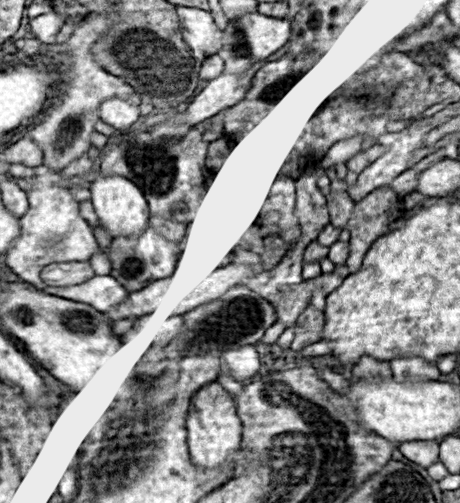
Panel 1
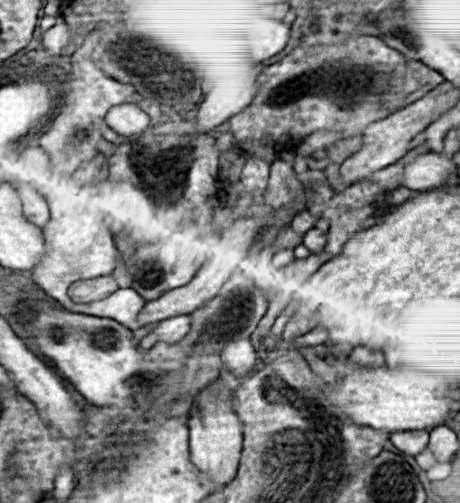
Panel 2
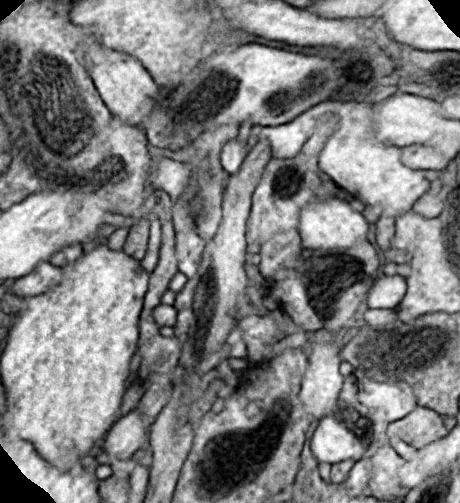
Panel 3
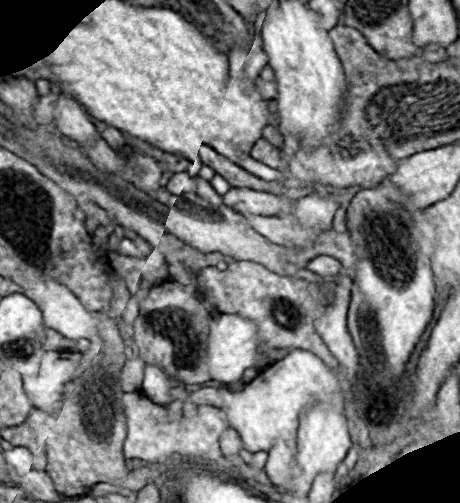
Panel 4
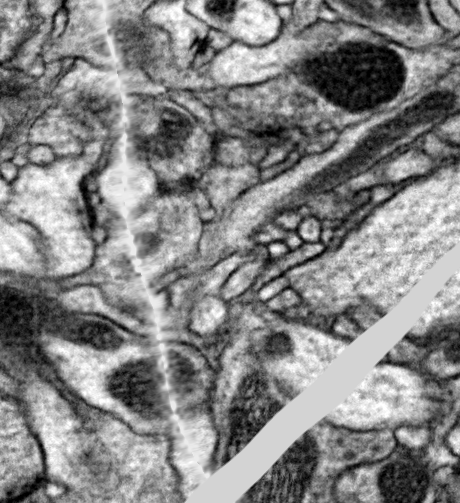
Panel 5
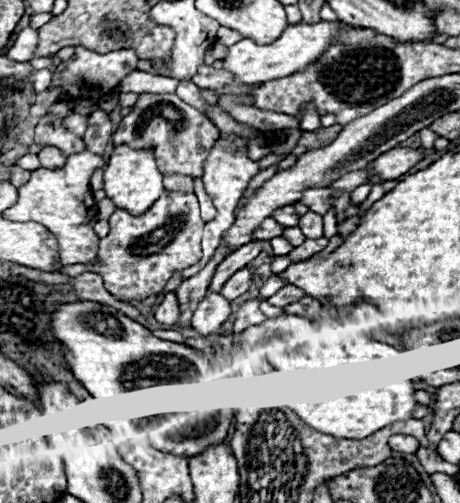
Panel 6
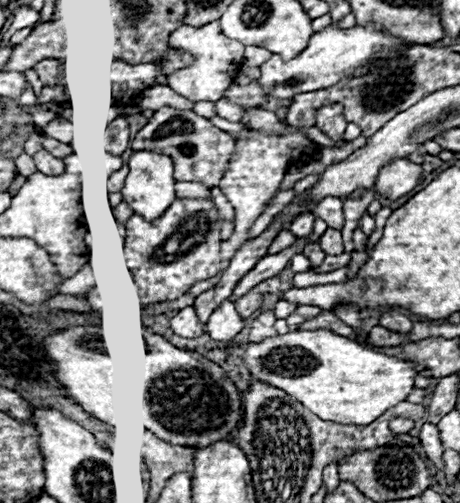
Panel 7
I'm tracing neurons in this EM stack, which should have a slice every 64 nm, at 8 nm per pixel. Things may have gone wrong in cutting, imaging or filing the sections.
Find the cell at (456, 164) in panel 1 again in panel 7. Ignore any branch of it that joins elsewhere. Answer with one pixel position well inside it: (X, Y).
(392, 182)

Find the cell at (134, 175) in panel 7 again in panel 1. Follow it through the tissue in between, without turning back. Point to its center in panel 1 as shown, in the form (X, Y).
(122, 207)

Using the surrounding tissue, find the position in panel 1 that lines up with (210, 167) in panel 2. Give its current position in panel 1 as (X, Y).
(198, 156)

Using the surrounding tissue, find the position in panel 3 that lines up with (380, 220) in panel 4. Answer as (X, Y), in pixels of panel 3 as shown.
(174, 115)

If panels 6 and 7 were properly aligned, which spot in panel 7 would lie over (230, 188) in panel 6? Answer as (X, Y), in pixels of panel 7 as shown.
(255, 202)

